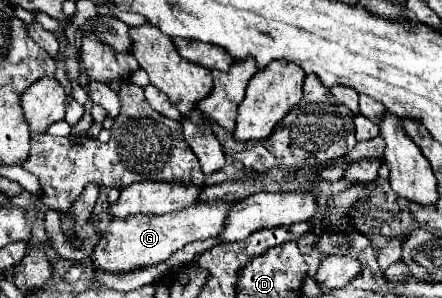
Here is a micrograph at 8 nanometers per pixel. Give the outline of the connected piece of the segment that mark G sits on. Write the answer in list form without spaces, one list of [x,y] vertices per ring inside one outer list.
[[[234,202],[194,204],[190,208],[166,214],[166,216],[128,216],[126,220],[112,220],[92,252],[92,268],[106,272],[130,272],[140,266],[154,266],[166,262],[176,250],[190,242],[218,236],[222,224]]]

